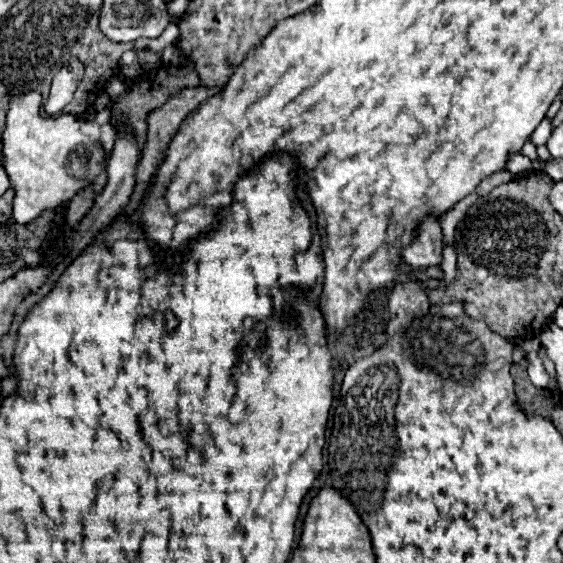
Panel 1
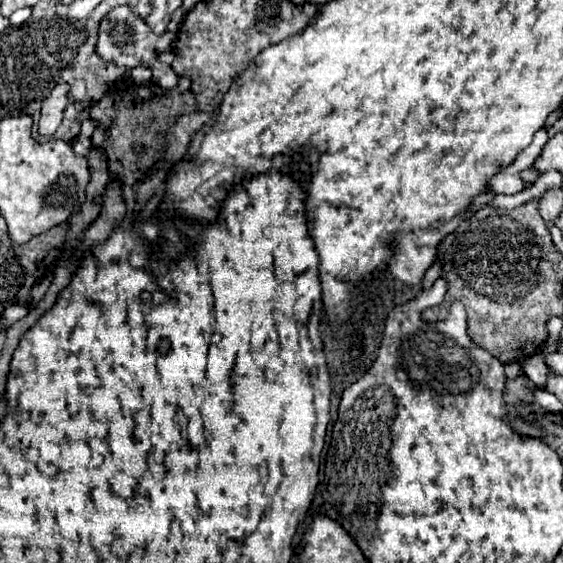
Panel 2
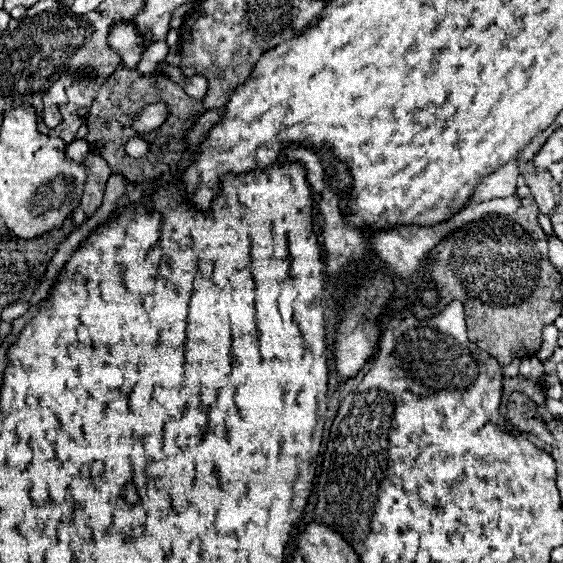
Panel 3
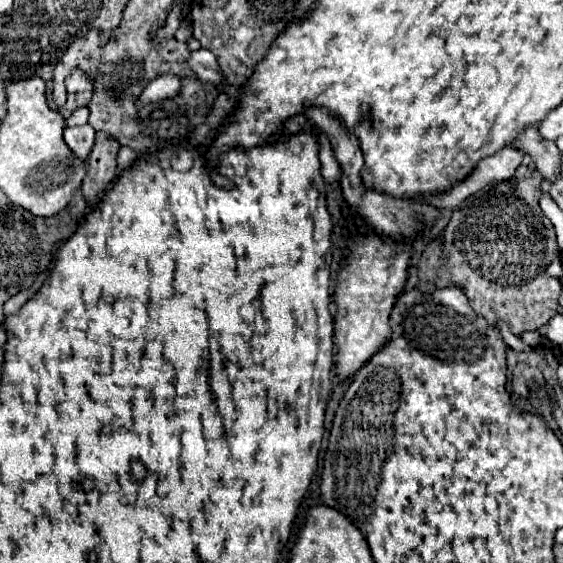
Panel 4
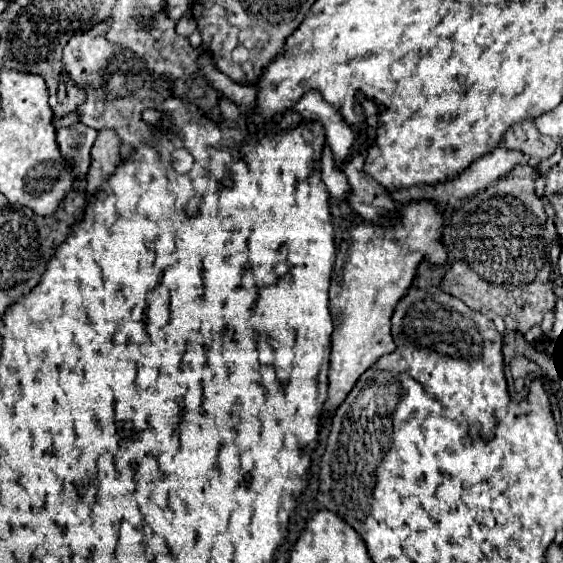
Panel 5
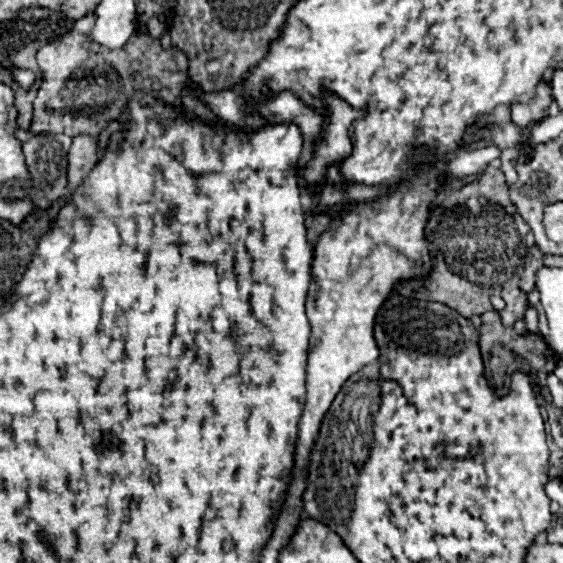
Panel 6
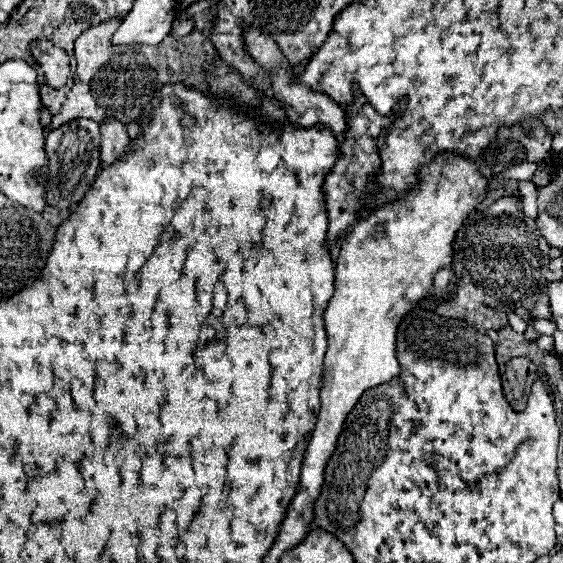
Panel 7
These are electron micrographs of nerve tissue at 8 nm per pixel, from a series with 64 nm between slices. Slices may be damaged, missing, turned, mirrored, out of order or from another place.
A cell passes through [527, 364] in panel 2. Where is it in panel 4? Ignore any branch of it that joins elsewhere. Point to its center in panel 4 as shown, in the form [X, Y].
[514, 342]

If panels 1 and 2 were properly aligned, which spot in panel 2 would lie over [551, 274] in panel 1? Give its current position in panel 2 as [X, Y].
[544, 294]

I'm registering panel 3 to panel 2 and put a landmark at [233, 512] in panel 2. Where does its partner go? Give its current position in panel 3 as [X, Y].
[230, 511]

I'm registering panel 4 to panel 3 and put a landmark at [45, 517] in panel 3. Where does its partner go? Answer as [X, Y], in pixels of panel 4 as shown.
[52, 494]

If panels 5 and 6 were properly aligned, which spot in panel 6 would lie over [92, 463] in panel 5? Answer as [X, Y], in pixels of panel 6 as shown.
[76, 475]

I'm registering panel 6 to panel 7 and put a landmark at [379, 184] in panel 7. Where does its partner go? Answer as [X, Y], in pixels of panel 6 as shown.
[350, 174]

